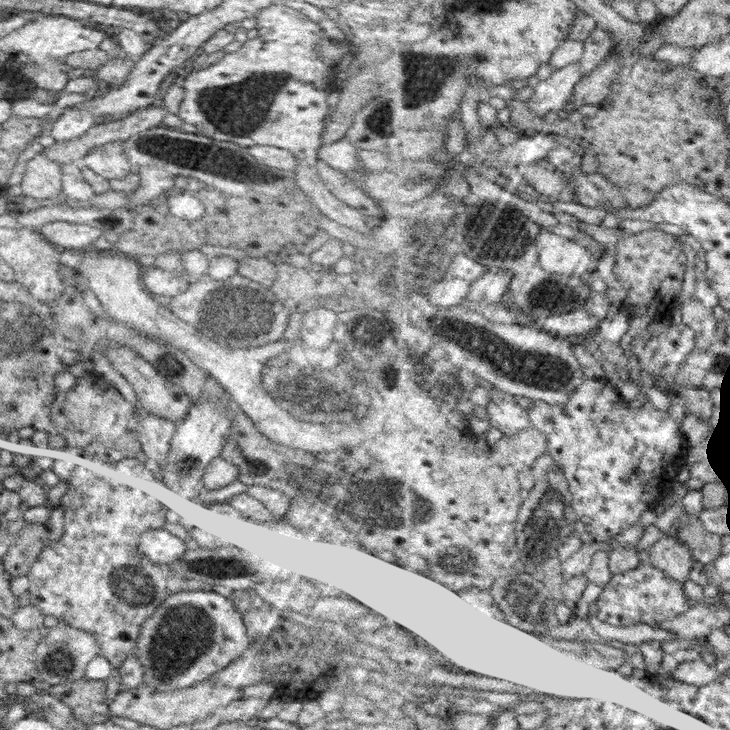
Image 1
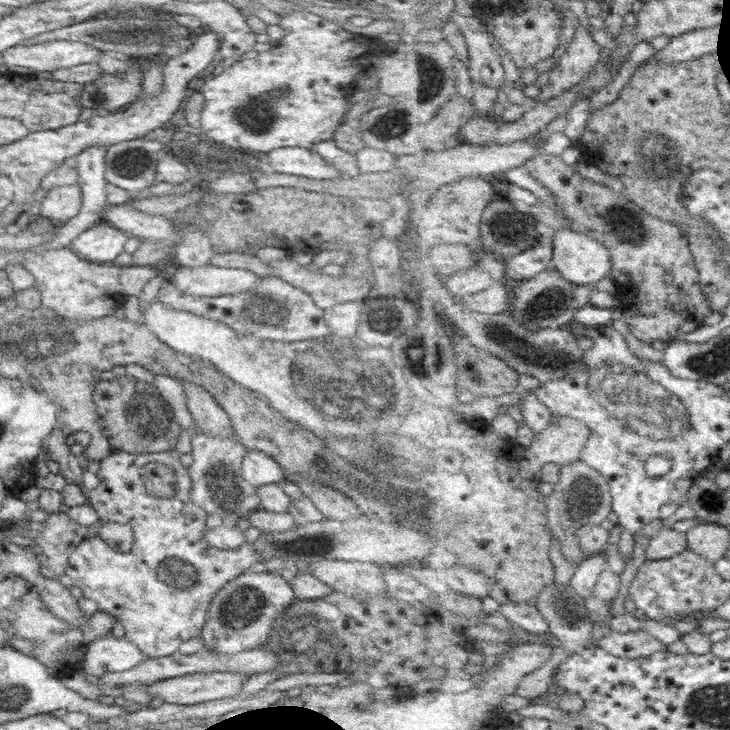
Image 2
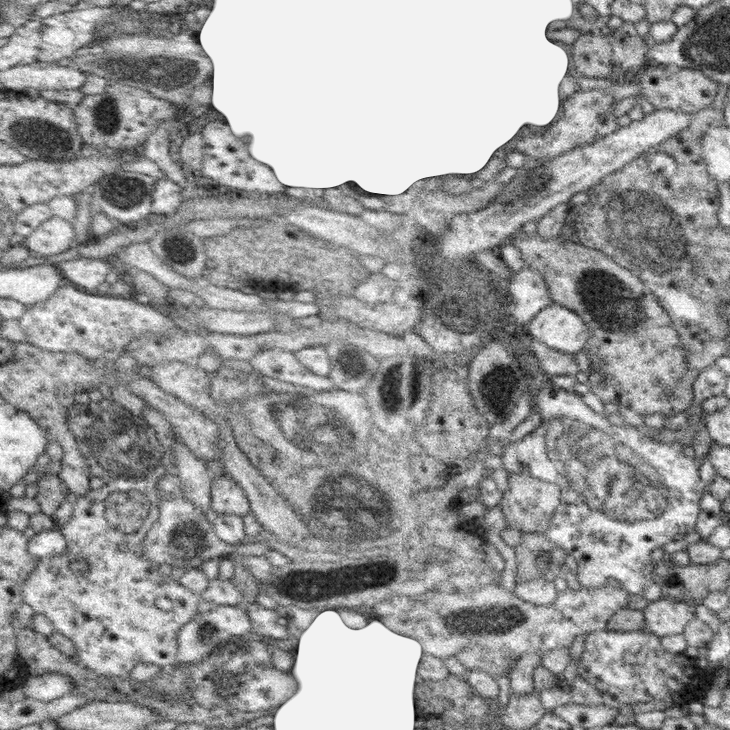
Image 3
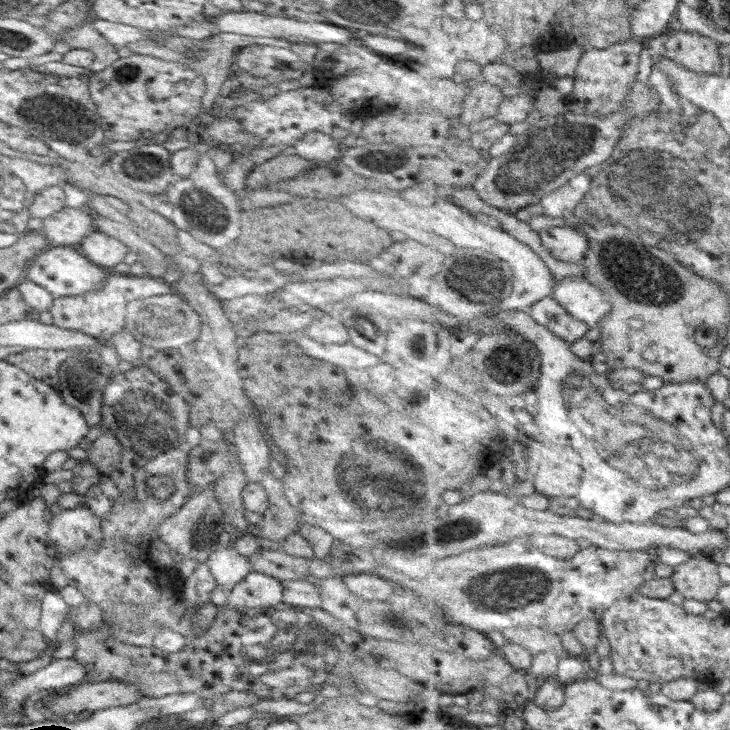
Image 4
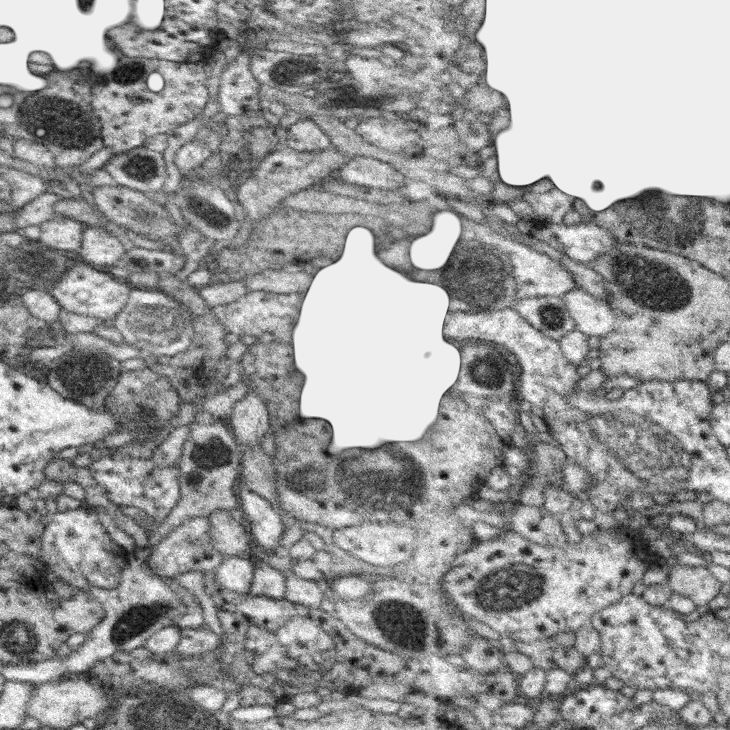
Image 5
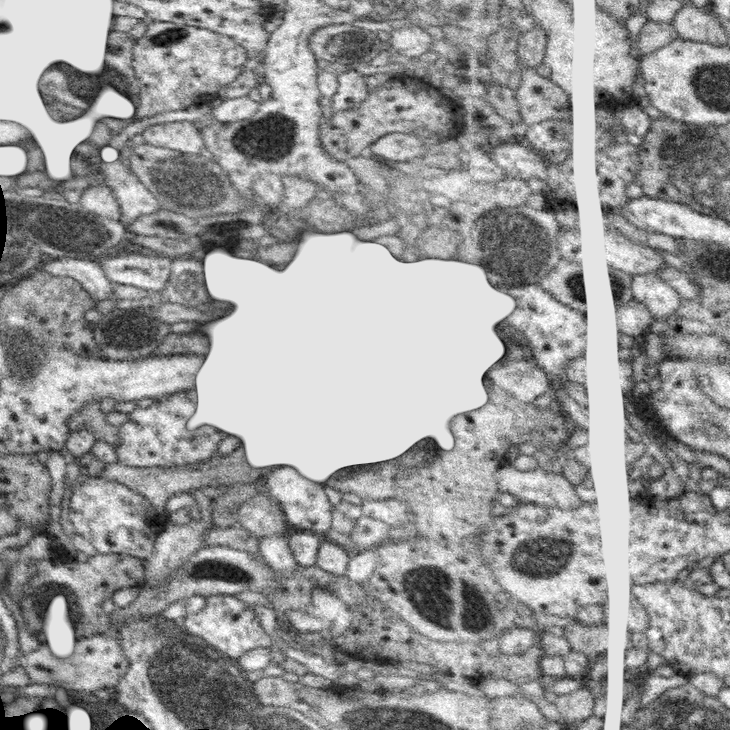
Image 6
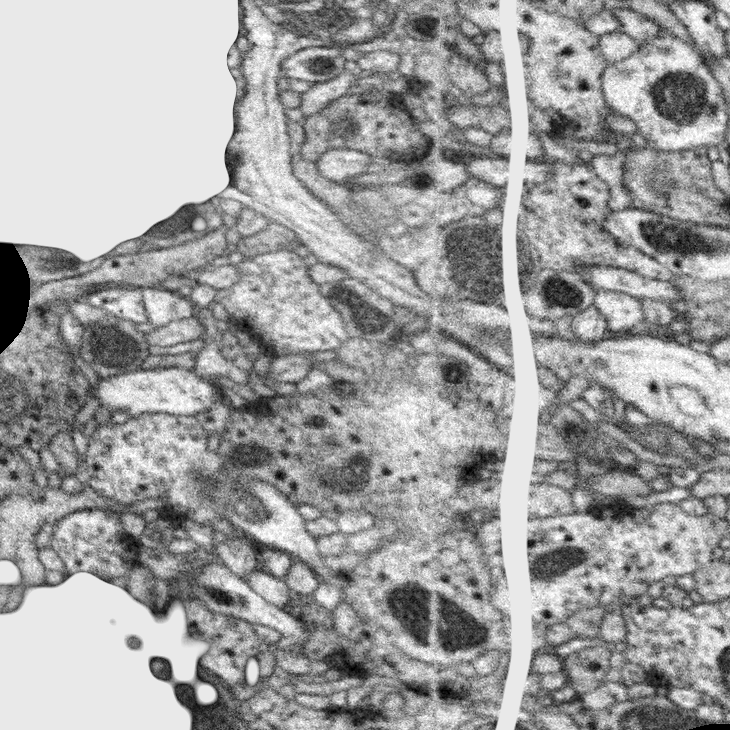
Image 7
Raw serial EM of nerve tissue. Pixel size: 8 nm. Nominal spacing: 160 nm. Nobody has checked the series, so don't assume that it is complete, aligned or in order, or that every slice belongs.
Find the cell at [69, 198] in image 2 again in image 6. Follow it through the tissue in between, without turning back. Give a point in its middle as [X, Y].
[99, 201]

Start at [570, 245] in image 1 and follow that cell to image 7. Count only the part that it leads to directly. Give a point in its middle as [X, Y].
[623, 312]

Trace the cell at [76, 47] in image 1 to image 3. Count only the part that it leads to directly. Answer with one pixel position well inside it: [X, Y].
[41, 76]

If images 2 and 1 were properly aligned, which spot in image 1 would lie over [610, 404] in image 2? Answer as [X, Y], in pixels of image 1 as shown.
[580, 416]

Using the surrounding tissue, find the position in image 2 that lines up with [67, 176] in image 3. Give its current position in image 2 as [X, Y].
[74, 153]

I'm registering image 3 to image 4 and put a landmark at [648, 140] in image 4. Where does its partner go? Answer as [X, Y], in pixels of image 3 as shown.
[628, 177]

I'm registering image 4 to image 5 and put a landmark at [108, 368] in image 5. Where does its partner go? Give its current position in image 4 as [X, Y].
[108, 368]

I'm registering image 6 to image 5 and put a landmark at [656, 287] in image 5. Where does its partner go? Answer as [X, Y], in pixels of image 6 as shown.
[715, 264]

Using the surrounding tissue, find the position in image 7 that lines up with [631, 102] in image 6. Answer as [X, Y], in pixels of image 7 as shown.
[594, 115]

